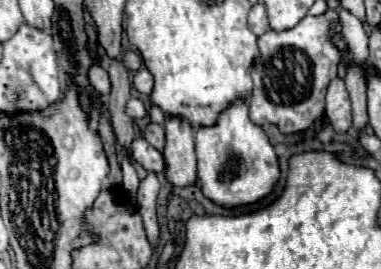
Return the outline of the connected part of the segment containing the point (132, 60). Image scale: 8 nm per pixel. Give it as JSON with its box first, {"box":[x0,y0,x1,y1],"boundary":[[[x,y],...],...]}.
{"box":[123,50,143,72],"boundary":[[[125,50],[125,52],[123,52],[123,64],[125,64],[131,72],[135,72],[135,70],[139,70],[139,68],[143,66],[143,58],[141,58],[141,54],[135,52],[135,50]]]}

